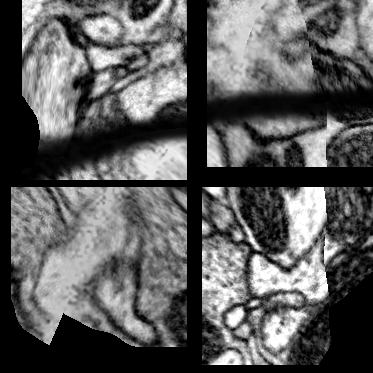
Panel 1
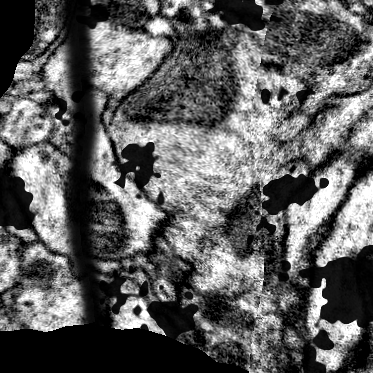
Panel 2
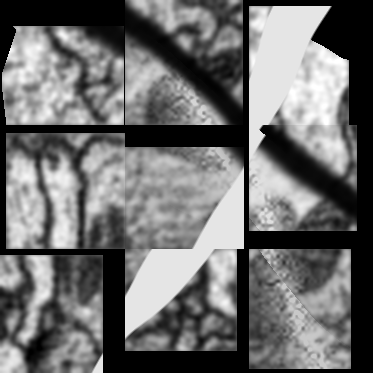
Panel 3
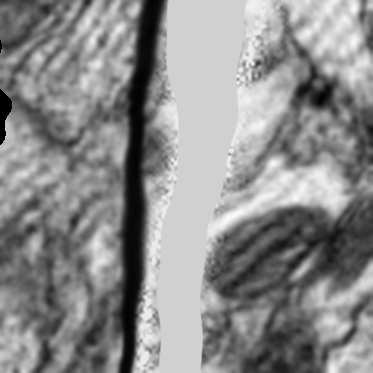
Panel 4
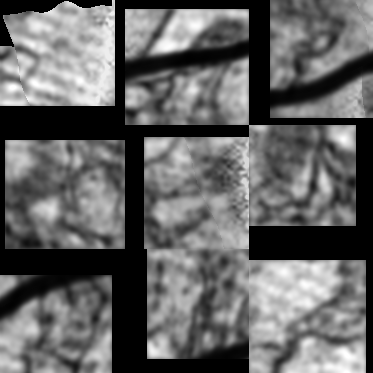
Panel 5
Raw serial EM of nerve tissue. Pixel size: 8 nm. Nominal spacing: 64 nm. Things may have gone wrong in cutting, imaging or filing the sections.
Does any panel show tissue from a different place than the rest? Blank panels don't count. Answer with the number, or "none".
1

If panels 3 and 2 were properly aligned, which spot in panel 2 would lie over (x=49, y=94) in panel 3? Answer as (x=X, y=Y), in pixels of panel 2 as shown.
(x=372, y=120)

